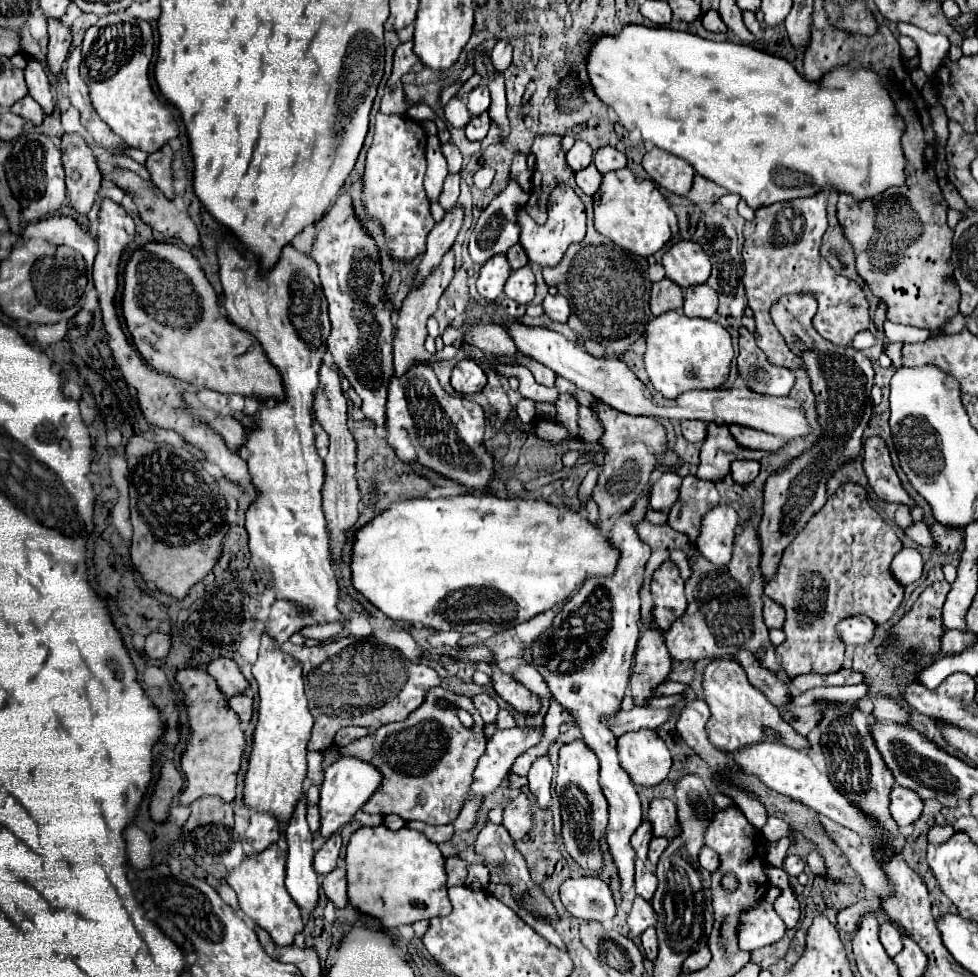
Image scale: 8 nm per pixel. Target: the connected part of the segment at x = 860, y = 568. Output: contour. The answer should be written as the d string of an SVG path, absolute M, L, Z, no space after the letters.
M842 484L836 492L828 498L825 505L806 524L806 528L800 532L798 538L792 540L792 544L786 548L782 562L778 566L776 576L766 584L764 594L772 600L780 602L786 608L786 642L776 648L782 668L788 674L788 678L794 678L798 674L832 674L838 672L844 660L844 642L838 636L838 622L842 622L848 616L866 614L876 624L884 624L892 618L892 614L898 610L902 598L904 598L904 586L894 580L890 568L892 556L902 548L900 538L894 534L894 530L882 520L882 516L868 504L866 490L858 484Z

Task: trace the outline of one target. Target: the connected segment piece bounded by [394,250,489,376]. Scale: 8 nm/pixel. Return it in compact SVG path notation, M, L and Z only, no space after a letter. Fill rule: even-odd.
M448 250L440 262L440 266L436 266L432 270L432 274L418 286L418 288L412 288L408 292L408 296L404 298L402 302L402 308L398 312L398 322L396 322L396 338L394 338L394 370L396 370L396 376L402 376L402 372L406 372L406 368L410 368L410 364L414 364L414 360L426 360L430 366L436 362L436 360L450 360L454 358L460 350L463 350L470 357L477 361L481 361L485 366L489 366L489 362L485 358L484 353L475 346L462 345L456 348L454 345L445 346L443 350L437 351L434 356L430 356L424 348L424 340L428 336L428 330L426 330L426 320L428 316L432 316L438 308L438 300L442 296L442 292L446 290L446 286L450 284L450 280L454 278L454 252Z

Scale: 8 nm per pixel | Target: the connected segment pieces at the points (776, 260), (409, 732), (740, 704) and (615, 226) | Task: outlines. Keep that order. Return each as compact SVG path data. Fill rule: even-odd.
M824 192L812 198L798 198L790 202L778 202L754 212L754 220L744 224L744 288L748 296L748 306L756 320L756 344L766 354L768 362L780 368L798 370L804 368L802 358L790 352L782 334L776 330L770 308L784 296L792 292L814 292L818 300L818 312L814 316L814 328L830 342L840 346L850 346L852 338L866 330L870 324L868 302L862 288L840 274L836 274L830 264L820 256L822 234L826 232L826 198Z
M434 688L434 690L428 692L424 704L418 710L414 710L406 720L386 724L386 726L378 728L374 734L368 734L368 736L348 744L348 746L334 746L334 750L330 754L324 754L324 768L328 764L332 764L342 752L350 752L350 756L358 756L360 760L366 760L366 762L374 764L376 768L380 768L380 772L384 776L382 788L366 802L364 812L382 814L382 816L398 814L406 822L408 820L422 820L422 822L432 824L432 826L452 824L458 818L458 814L460 814L460 810L464 806L466 794L470 790L470 784L474 782L472 772L476 768L476 762L486 752L486 736L482 732L482 726L484 726L484 722L482 722L480 714L474 708L470 698L456 696L456 694L452 694L452 692L448 692L444 688ZM438 700L448 700L452 706L468 710L474 716L474 728L472 730L464 728L462 722L456 716L456 710L454 708L440 708L436 704Z
M726 658L714 660L704 670L702 686L704 686L706 702L712 712L710 724L706 726L708 738L716 748L720 748L724 752L738 750L738 748L728 748L730 740L738 740L738 746L752 746L758 742L766 742L768 734L764 732L764 728L774 730L778 744L784 744L794 750L810 750L812 748L812 744L806 740L806 736L796 734L794 728L780 716L780 710L762 692L758 692L758 688L754 688L748 682L746 672L740 668L740 664L736 660L726 660Z
M612 146L600 148L594 154L594 164L600 174L606 174L602 188L594 196L594 226L602 236L632 254L650 256L656 254L674 234L678 234L676 214L670 210L664 196L652 180L638 180L628 168L624 168L626 156L620 150Z

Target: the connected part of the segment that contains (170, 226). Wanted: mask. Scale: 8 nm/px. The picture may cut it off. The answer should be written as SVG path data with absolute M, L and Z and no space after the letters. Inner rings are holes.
M114 168L110 174L106 174L106 178L114 180L120 188L124 188L136 202L138 206L138 212L140 212L140 218L152 226L152 230L168 236L168 238L178 238L180 242L188 244L188 246L200 246L200 236L198 236L198 230L196 230L196 224L186 216L182 214L172 200L168 200L150 180L142 180L138 174L130 172L130 170L122 170L122 168Z

